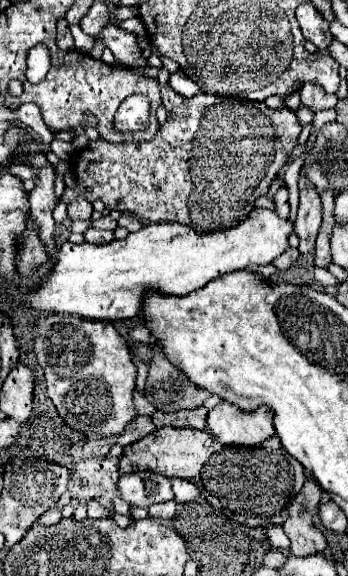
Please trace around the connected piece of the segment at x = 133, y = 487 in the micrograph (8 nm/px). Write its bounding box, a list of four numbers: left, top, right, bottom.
[118,472,174,508]

